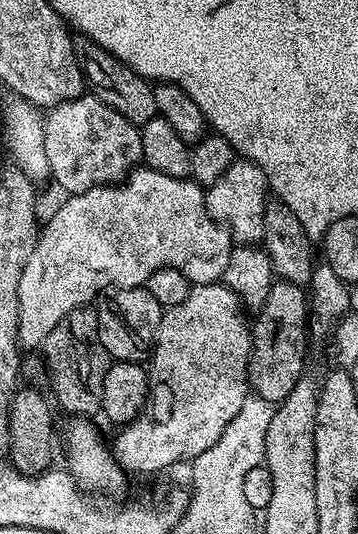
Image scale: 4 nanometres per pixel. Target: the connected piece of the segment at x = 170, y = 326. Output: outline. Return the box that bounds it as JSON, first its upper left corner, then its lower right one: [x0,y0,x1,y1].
[113,282,251,473]

